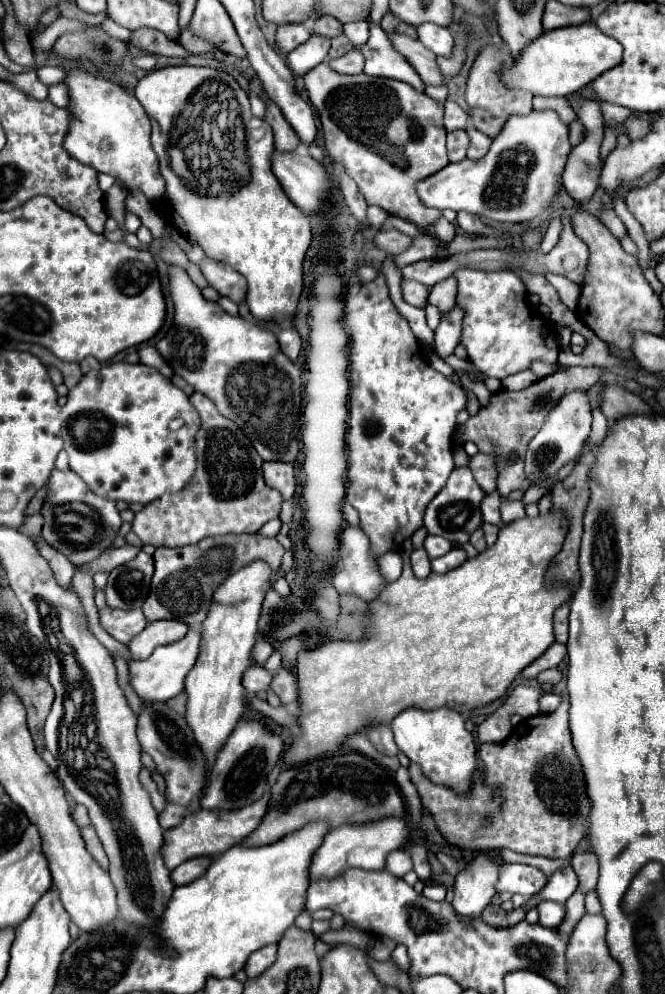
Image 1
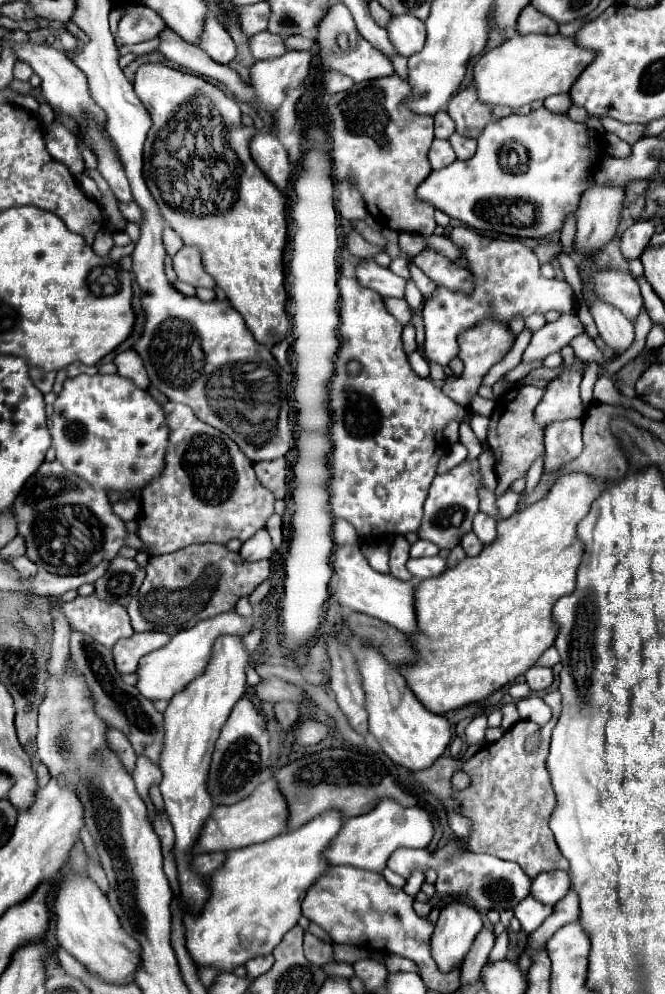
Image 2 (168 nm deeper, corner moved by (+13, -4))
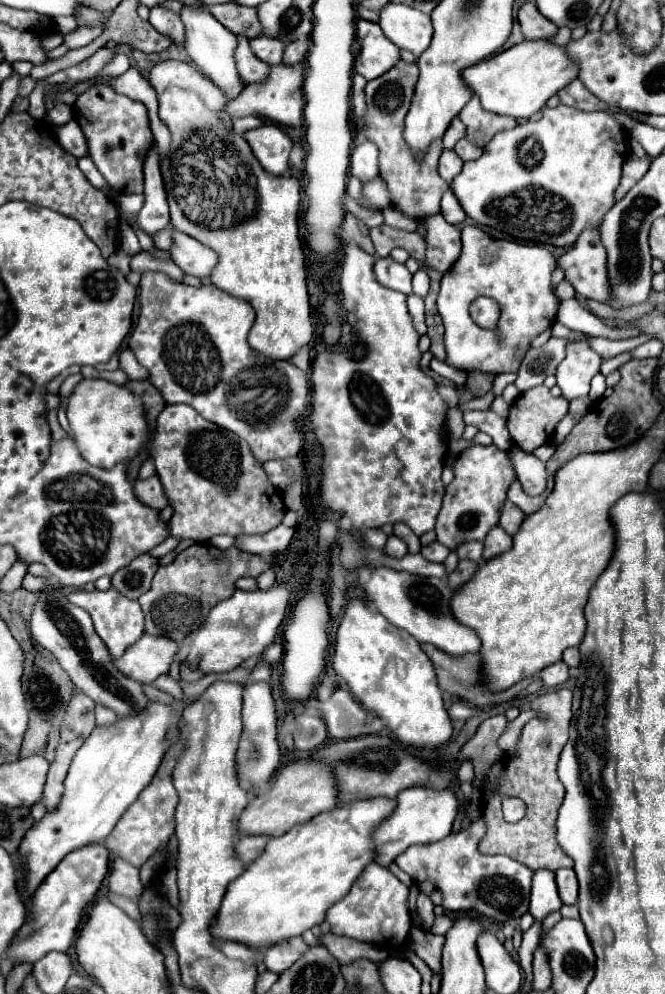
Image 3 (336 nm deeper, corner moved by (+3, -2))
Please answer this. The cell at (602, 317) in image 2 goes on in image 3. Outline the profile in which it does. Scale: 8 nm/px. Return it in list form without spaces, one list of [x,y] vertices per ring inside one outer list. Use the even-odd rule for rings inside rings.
[[[599,227],[583,229],[577,243],[559,257],[557,265],[563,267],[565,279],[583,297],[611,305],[609,299],[609,275],[607,275],[607,253],[601,245]]]

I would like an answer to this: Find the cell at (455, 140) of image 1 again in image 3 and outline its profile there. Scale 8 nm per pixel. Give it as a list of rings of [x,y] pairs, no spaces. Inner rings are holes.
[[[443,149],[441,157],[439,157],[439,175],[441,175],[447,183],[451,183],[451,179],[461,171],[461,167],[463,167],[461,157],[457,157],[457,153],[453,153],[453,151],[449,151],[449,149]]]

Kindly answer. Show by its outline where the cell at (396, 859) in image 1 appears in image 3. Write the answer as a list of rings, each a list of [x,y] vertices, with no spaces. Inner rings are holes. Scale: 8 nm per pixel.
[[[483,819],[471,823],[467,829],[449,835],[437,843],[413,845],[405,853],[401,853],[395,859],[395,863],[405,873],[409,873],[415,883],[433,879],[437,887],[443,891],[443,907],[447,913],[475,911],[501,923],[507,919],[519,919],[529,909],[533,871],[529,871],[527,865],[511,857],[479,853],[477,843],[483,837],[481,827],[485,827]]]

